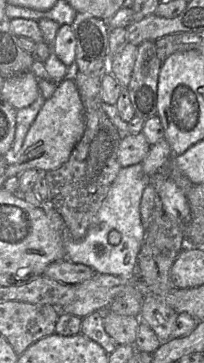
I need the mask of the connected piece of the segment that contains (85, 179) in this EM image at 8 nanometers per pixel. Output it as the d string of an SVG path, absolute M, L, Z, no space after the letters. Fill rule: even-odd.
M70 70L67 79L75 82L85 110L85 130L69 159L59 168L46 171L50 197L48 205L63 218L67 233L82 239L87 233L112 183L122 168L117 159L122 139L120 131L102 109L101 76L89 77L78 70Z

